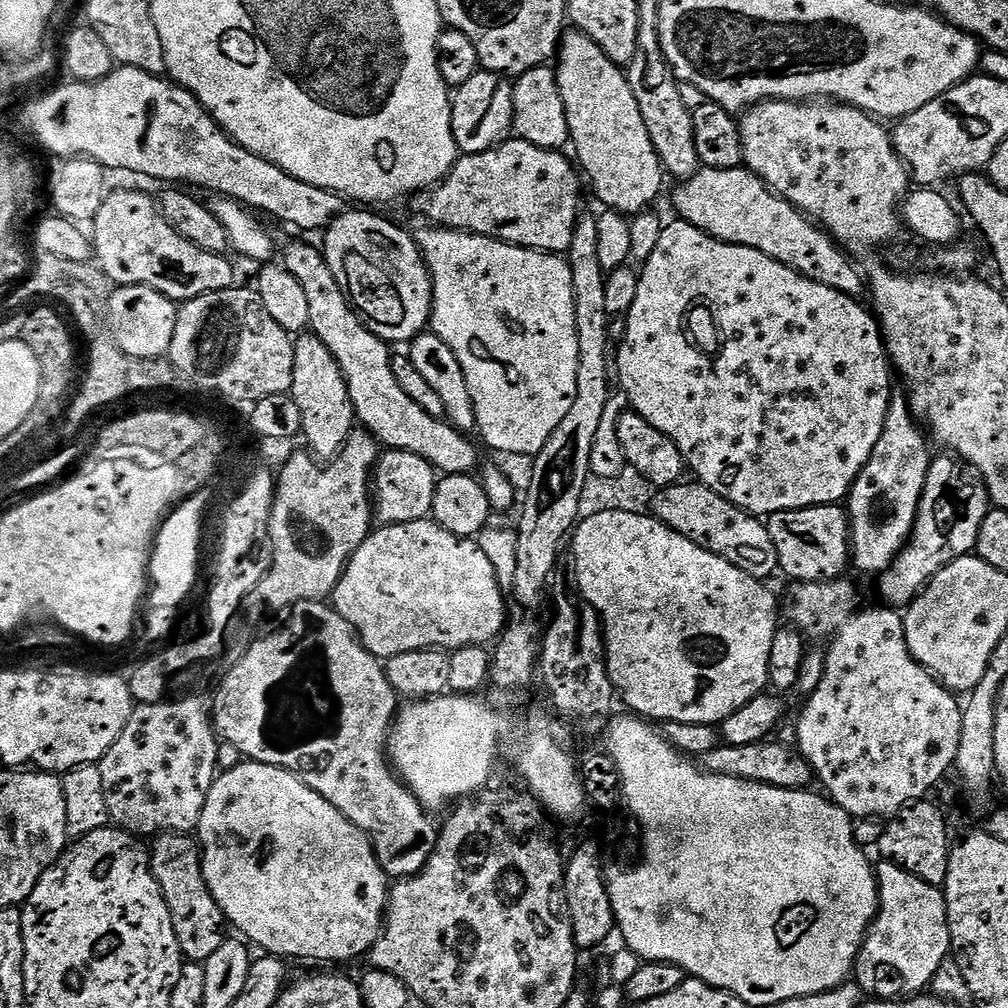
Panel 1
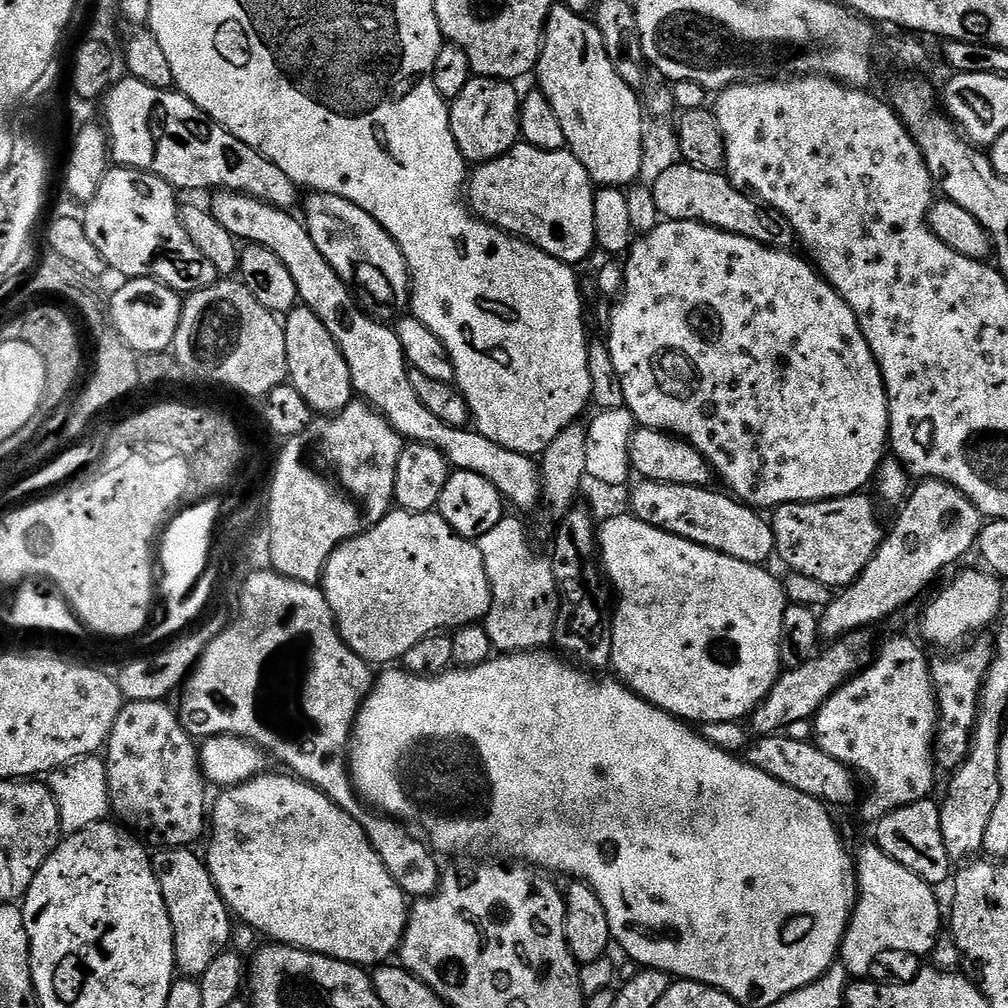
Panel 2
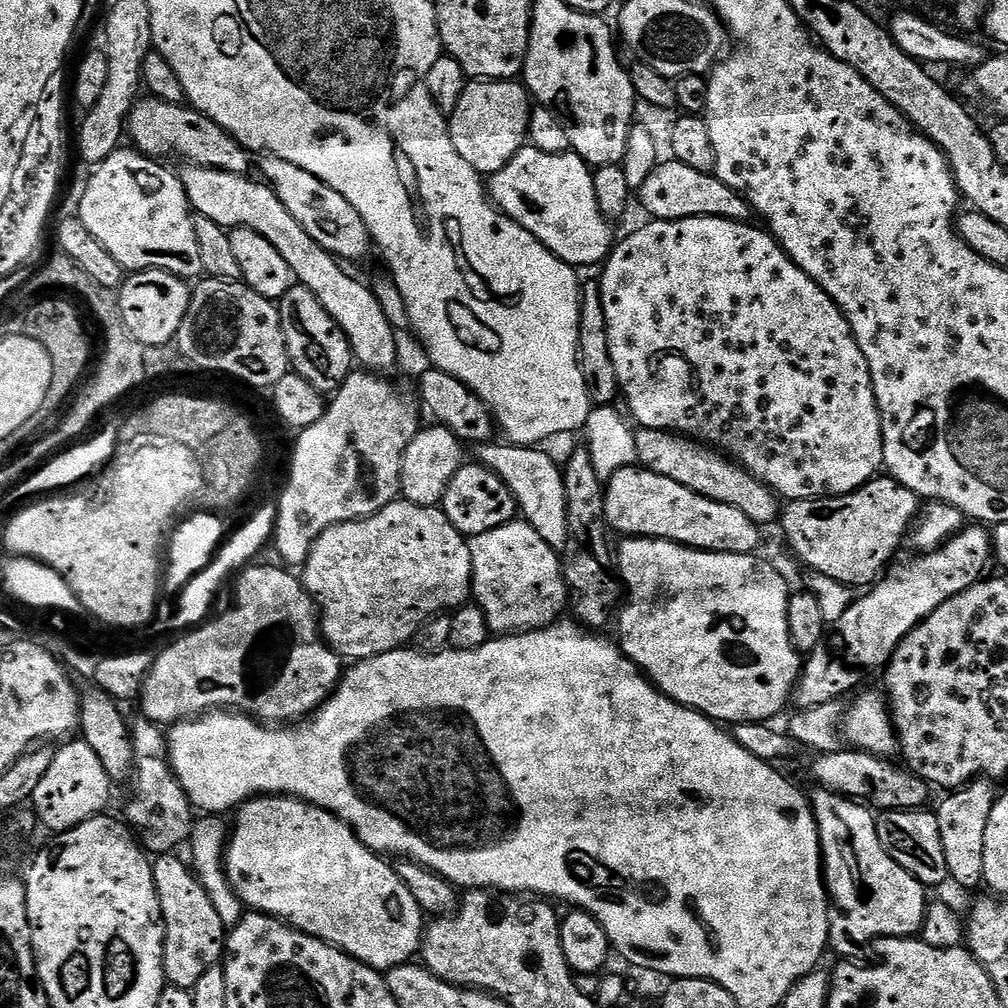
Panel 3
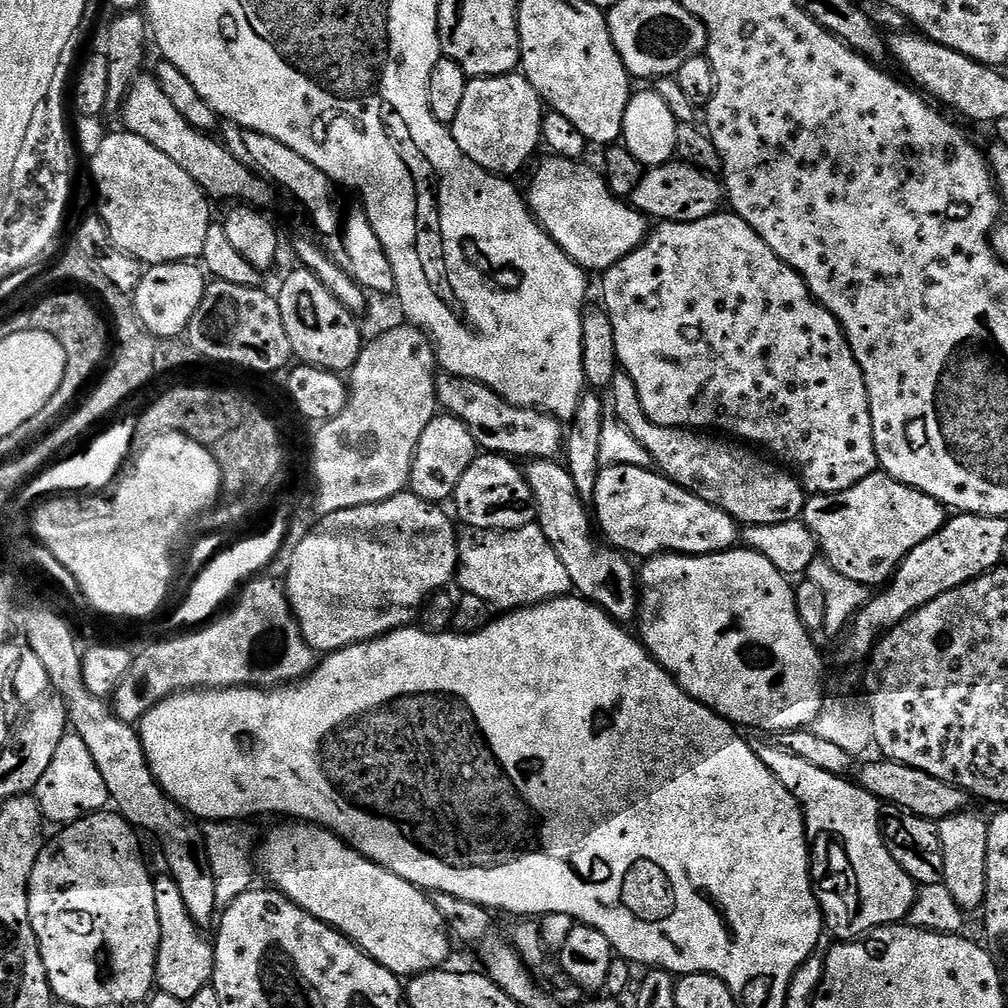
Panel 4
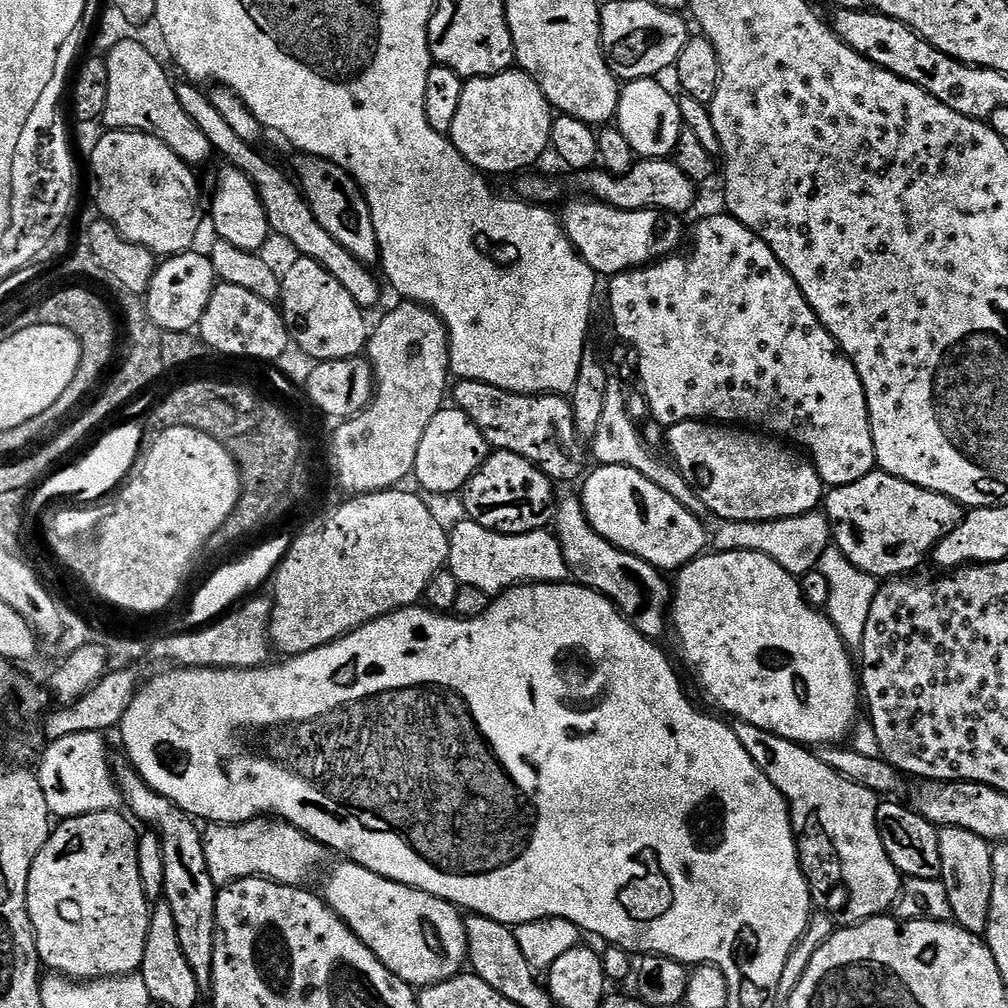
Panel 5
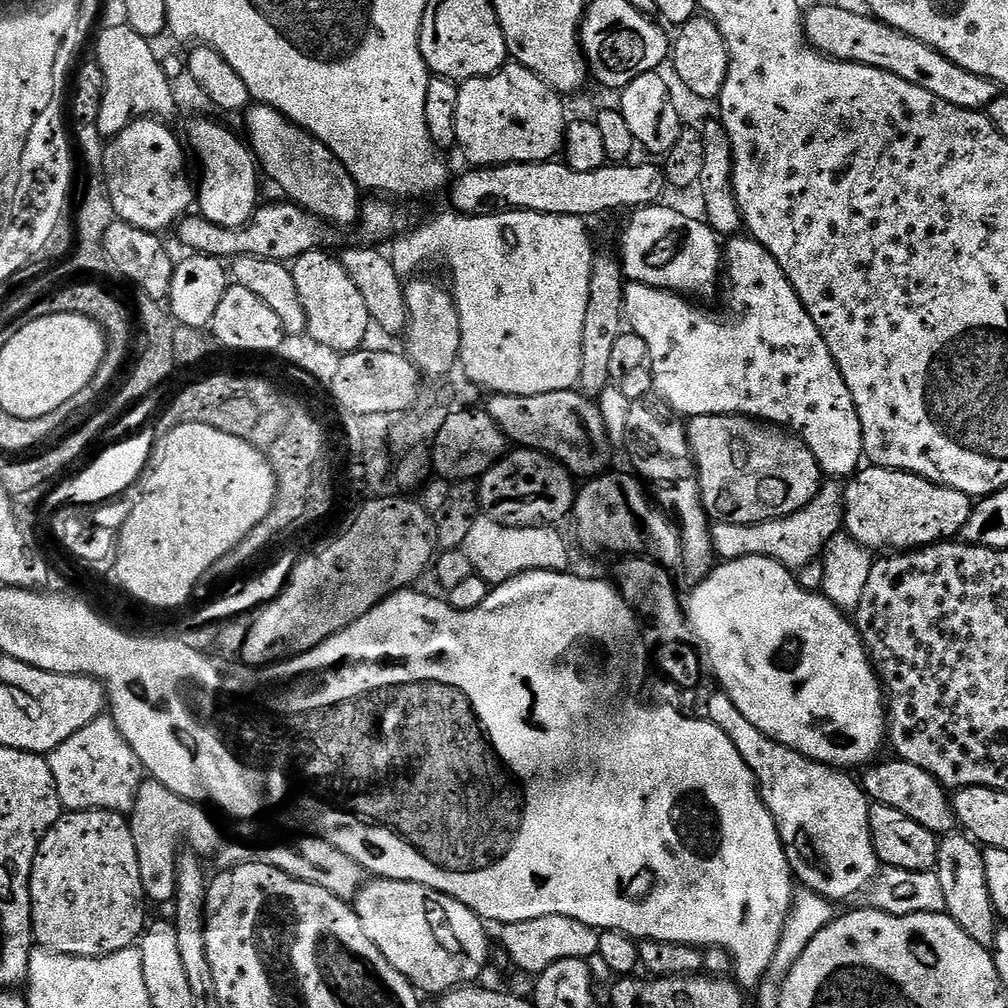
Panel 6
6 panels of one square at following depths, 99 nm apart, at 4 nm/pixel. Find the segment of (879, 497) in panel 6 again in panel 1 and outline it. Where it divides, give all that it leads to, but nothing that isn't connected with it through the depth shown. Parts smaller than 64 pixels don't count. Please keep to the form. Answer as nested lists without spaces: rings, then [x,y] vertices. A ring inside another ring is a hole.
[[[840,504],[775,512],[766,523],[779,571],[784,571],[789,581],[818,584],[845,575],[844,567],[850,564],[850,517]]]

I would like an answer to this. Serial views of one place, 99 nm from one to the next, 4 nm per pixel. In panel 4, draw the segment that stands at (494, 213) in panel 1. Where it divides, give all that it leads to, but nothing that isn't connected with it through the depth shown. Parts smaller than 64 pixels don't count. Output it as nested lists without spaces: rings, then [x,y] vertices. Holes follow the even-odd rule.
[[[561,156],[547,159],[537,166],[536,173],[532,176],[532,185],[526,188],[528,206],[539,224],[550,234],[550,238],[554,238],[557,246],[578,267],[583,268],[588,274],[603,274],[618,262],[622,262],[626,254],[630,254],[638,245],[644,243],[650,231],[649,217],[636,211],[631,203],[615,196],[599,169],[594,170],[580,160],[563,160]]]

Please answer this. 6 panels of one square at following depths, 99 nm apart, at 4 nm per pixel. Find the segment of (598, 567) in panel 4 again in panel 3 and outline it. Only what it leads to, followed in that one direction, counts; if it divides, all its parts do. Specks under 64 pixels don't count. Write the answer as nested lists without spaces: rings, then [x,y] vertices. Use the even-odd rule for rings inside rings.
[[[489,442],[475,449],[475,459],[489,468],[510,490],[516,499],[519,515],[538,532],[543,541],[557,550],[568,546],[568,519],[566,518],[566,486],[561,465],[555,464],[540,446],[521,446],[511,442]]]

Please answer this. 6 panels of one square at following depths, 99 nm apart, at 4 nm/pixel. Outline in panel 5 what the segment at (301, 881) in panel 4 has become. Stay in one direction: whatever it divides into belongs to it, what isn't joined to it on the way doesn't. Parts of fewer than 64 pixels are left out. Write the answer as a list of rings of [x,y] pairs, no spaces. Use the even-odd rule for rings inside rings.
[[[340,862],[336,869],[328,876],[328,885],[322,889],[322,895],[328,901],[328,905],[333,908],[337,914],[346,922],[348,929],[354,933],[371,952],[373,952],[379,960],[387,966],[396,976],[400,976],[407,984],[415,986],[417,989],[423,990],[430,984],[437,984],[438,982],[446,982],[452,976],[461,975],[462,969],[465,967],[468,959],[468,939],[466,938],[466,930],[464,929],[464,916],[461,909],[457,908],[455,904],[450,904],[448,901],[426,894],[420,888],[411,888],[405,884],[399,884],[393,880],[388,880],[384,876],[374,874],[370,870],[366,870],[361,864],[354,864],[351,862]]]

